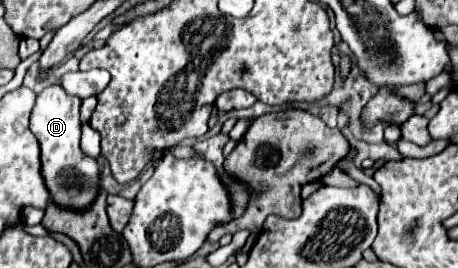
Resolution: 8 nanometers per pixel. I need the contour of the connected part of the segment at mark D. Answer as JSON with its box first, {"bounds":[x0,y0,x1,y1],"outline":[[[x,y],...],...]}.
{"bounds":[31,84,101,210],"outline":[[[53,84],[53,86],[47,86],[37,96],[37,104],[31,114],[31,132],[41,144],[41,174],[43,174],[43,182],[51,194],[51,202],[55,202],[57,206],[63,206],[63,208],[71,208],[71,210],[87,210],[87,206],[91,202],[95,202],[95,198],[99,196],[99,188],[101,188],[97,160],[87,156],[79,146],[79,142],[81,142],[79,106],[81,106],[79,98],[67,96],[59,84]]]}

